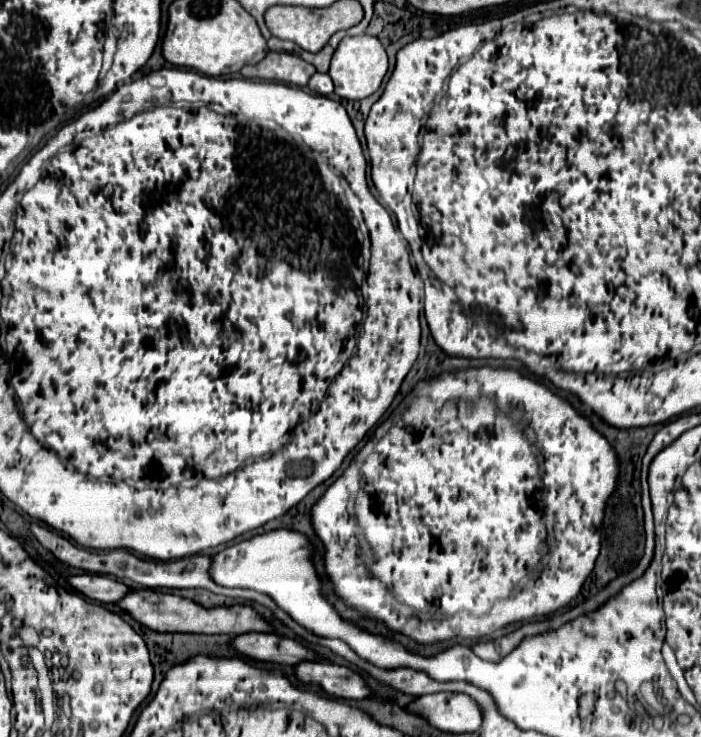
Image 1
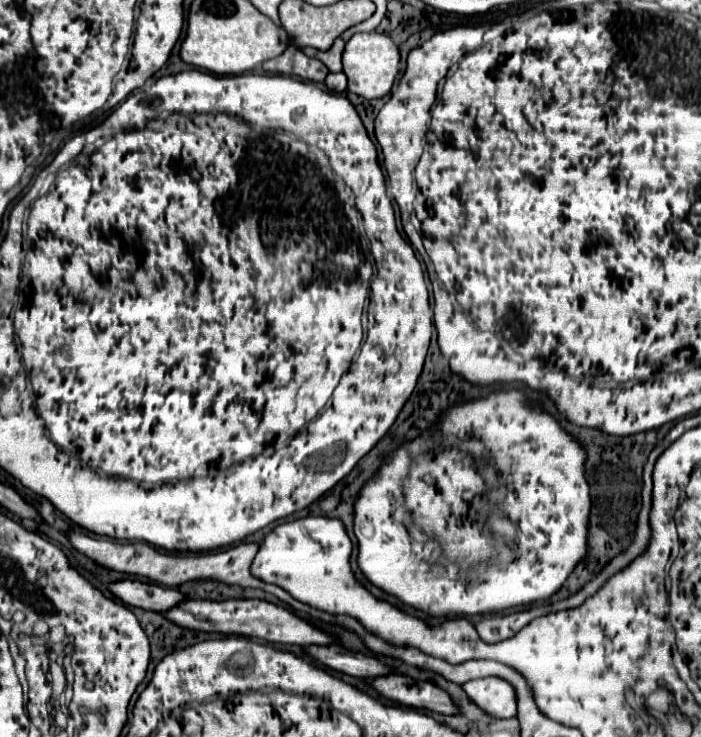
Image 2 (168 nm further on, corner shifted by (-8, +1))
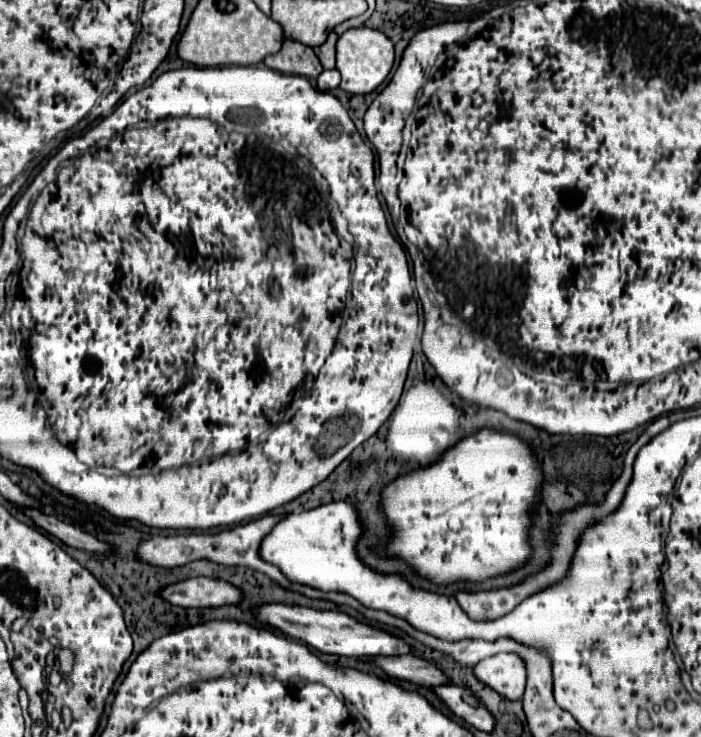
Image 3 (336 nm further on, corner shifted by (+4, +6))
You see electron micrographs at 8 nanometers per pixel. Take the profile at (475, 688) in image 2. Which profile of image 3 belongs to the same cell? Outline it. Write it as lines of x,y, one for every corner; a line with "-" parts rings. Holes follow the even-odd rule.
494,655
472,669
474,677
504,699
520,699
524,693
524,663
516,655

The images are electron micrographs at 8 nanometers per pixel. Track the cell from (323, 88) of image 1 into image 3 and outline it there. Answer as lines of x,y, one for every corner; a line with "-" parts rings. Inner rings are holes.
330,69
330,71
322,71
318,75
318,89
322,91
332,91
340,85
340,73
338,69

